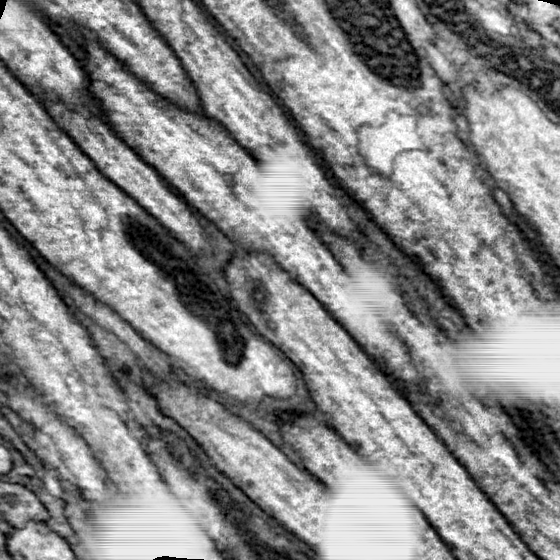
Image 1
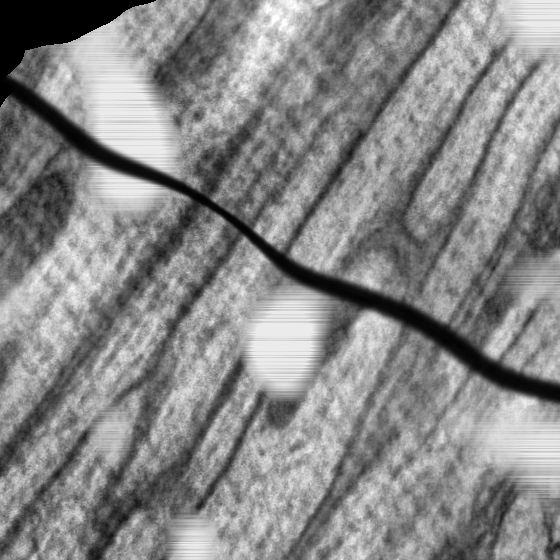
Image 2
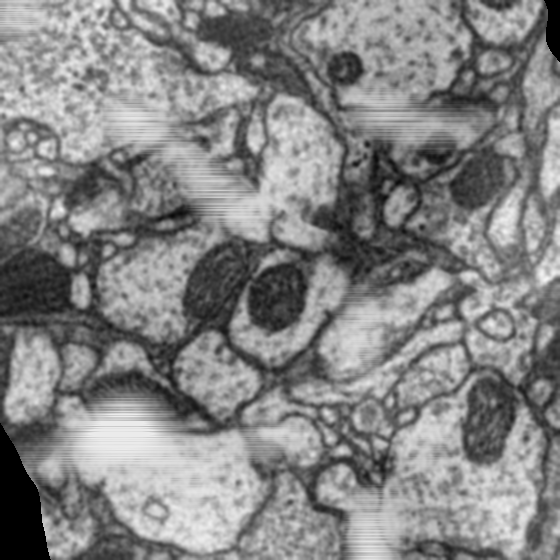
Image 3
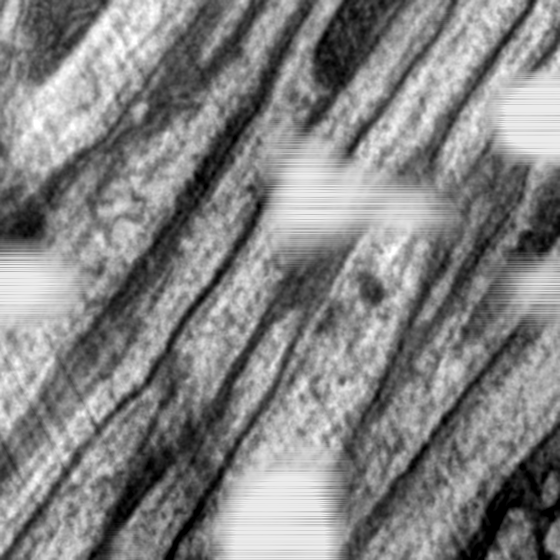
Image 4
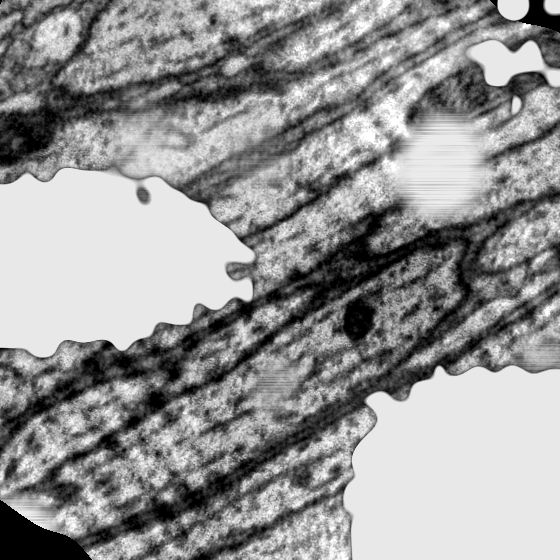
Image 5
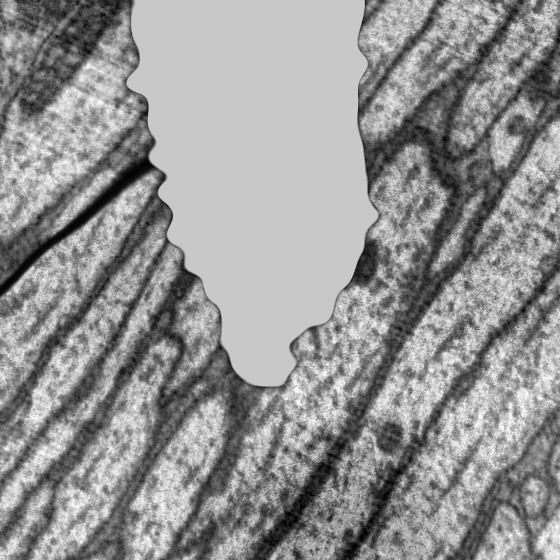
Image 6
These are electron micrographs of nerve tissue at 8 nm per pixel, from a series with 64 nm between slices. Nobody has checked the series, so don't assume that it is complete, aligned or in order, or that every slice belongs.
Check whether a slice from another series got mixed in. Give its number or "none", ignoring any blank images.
3

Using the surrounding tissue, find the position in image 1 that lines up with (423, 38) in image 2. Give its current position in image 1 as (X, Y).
(485, 482)

